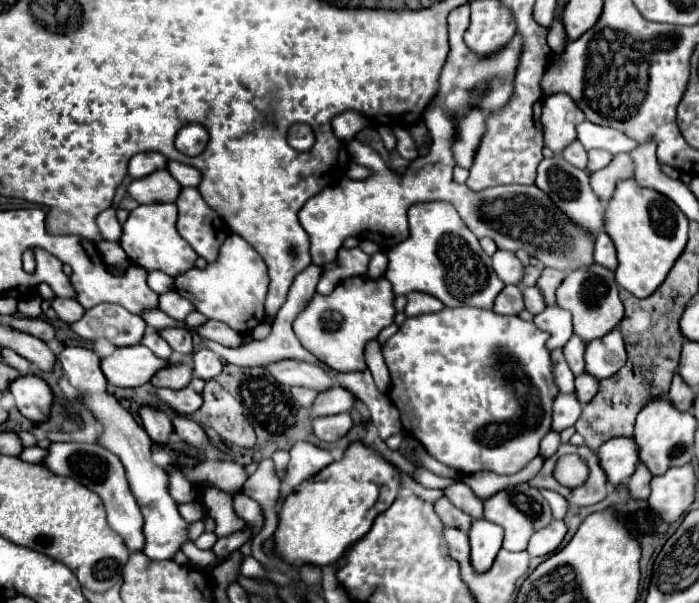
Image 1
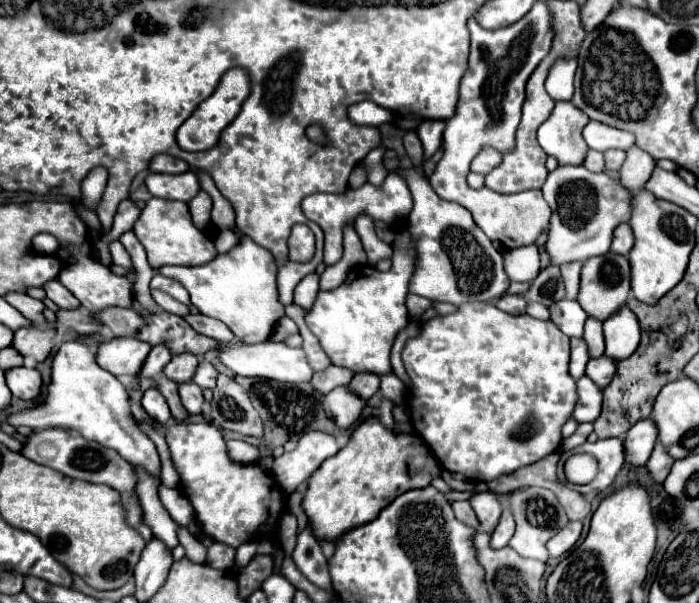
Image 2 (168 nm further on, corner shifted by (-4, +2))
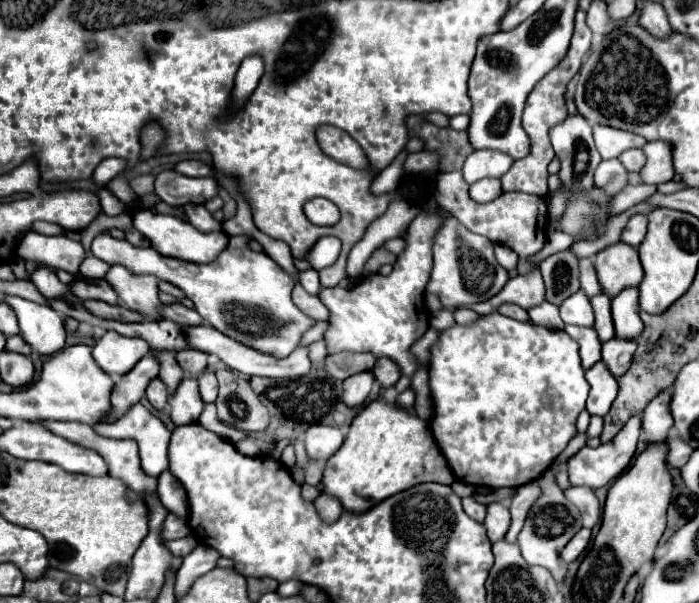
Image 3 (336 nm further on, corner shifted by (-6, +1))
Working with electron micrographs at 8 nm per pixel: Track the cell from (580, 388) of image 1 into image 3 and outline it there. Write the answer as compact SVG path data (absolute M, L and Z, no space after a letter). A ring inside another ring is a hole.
M613 338L607 344L603 344L601 362L607 366L607 370L615 378L619 378L619 376L623 376L627 372L629 364L631 364L631 358L635 354L635 348L637 348L637 342L635 340Z

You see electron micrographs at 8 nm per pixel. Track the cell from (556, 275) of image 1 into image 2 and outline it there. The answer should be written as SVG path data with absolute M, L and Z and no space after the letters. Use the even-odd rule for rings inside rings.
M581 261L577 263L565 263L561 265L561 275L567 287L567 299L577 299L577 291L579 291L579 281L581 281Z

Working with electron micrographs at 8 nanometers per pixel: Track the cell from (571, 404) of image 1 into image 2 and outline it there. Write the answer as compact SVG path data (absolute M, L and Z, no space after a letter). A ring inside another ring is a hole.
M583 375L577 381L577 391L579 391L579 403L573 411L573 417L579 419L589 419L595 421L601 413L601 405L603 405L603 389L597 387L587 375Z

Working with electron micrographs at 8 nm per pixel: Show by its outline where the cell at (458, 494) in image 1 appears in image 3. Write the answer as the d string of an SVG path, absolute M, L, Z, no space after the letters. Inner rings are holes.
M489 504L487 506L485 528L487 528L487 536L491 542L503 540L503 536L507 534L509 522L511 522L511 516L509 516L509 508L505 504Z

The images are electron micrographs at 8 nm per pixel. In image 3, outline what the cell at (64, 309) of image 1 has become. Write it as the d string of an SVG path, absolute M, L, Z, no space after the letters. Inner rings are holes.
M39 266L33 274L31 274L31 282L39 288L39 292L45 296L45 298L49 298L49 300L53 300L53 298L63 298L67 292L69 292L69 288L67 288L67 284L63 284L59 278L57 278L57 274L55 274L55 270L51 270L51 268L45 268L45 266Z

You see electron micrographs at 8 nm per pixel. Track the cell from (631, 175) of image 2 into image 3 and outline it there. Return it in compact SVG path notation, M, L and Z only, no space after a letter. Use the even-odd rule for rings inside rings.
M647 142L643 146L647 156L645 166L641 168L641 180L645 184L663 184L673 178L673 164L671 164L671 148L663 142Z

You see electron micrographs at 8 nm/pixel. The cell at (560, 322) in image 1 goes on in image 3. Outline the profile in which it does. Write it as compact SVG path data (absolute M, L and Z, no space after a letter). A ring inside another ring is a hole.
M575 292L573 296L569 296L561 306L561 320L565 324L573 324L573 326L585 326L589 328L593 324L593 310L591 310L591 302L587 296L583 296L583 292Z

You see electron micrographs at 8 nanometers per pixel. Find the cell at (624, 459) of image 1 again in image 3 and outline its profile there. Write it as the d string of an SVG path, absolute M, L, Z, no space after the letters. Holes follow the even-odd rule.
M669 390L663 396L651 400L651 404L647 404L647 408L643 410L641 430L645 434L645 442L649 444L665 442L669 438L669 430L673 428L671 414L667 412L667 396L671 396Z

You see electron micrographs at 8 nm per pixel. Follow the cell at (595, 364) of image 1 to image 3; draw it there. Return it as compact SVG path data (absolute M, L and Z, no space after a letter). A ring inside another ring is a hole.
M627 288L611 302L611 314L615 324L615 336L621 340L635 340L643 332L643 322L639 318L639 290Z

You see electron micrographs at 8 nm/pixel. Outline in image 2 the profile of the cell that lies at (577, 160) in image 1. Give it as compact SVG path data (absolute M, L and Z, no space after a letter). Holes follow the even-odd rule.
M591 149L589 155L587 155L587 159L585 159L585 167L587 167L589 171L593 171L593 173L605 171L605 159L603 159L603 153Z

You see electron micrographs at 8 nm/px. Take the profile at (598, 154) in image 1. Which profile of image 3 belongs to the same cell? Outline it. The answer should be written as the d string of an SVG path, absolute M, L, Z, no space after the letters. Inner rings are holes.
M639 148L623 152L623 156L619 156L619 160L621 160L621 164L625 166L627 172L639 172L639 168L645 164L643 150L639 150Z

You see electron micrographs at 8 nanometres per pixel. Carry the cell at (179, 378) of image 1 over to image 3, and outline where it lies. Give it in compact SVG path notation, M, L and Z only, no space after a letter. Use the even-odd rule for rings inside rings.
M187 348L187 350L183 350L183 352L177 352L175 358L177 358L177 364L179 364L185 372L189 372L191 376L197 376L197 374L203 372L205 366L207 366L207 354L199 352L199 350Z

